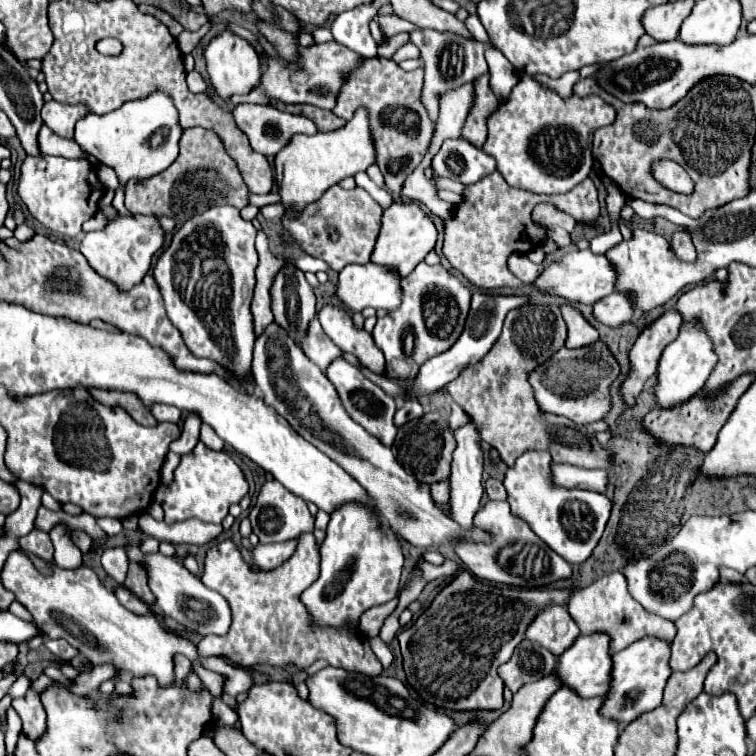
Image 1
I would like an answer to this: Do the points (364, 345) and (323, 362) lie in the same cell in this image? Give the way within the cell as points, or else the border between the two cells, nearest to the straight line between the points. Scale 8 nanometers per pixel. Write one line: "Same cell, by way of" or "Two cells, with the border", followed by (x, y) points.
Two cells, with the border (316, 318), (319, 320), (323, 331), (329, 336), (329, 339), (334, 341), (335, 345), (338, 345), (341, 351), (344, 352)

